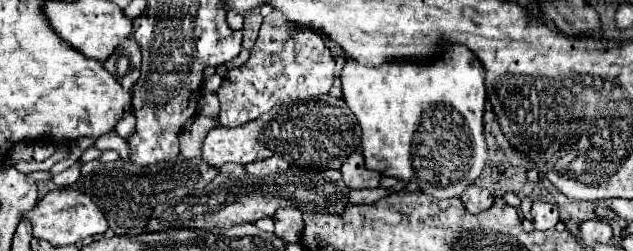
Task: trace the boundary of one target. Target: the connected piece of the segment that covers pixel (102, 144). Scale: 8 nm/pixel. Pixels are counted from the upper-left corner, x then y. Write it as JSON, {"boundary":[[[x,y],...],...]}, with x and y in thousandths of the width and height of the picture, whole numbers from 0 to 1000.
{"boundary":[[[174,522],[174,538],[161,538],[161,554],[152,554],[152,586],[161,602],[180,594],[196,641],[202,641],[202,570],[183,522]]]}

